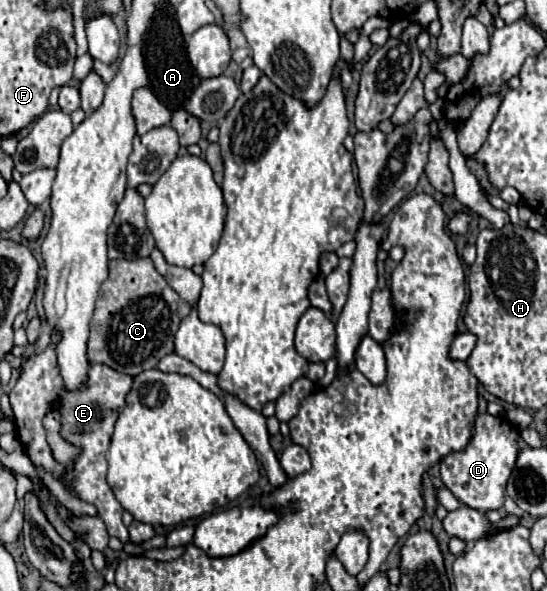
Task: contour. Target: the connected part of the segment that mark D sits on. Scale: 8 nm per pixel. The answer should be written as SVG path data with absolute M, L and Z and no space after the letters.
M479 414L475 420L473 440L467 444L463 452L453 452L445 460L441 460L441 478L443 484L453 492L457 500L473 510L497 510L504 503L509 474L515 466L519 446L517 446L517 430L511 422L491 414Z

